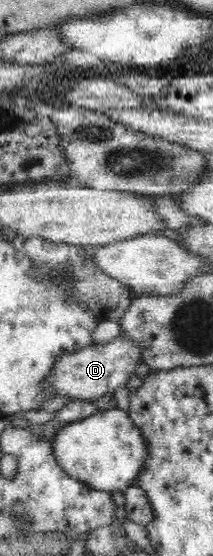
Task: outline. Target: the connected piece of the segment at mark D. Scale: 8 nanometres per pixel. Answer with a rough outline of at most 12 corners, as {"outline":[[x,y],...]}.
{"outline":[[116,336],[62,359],[47,389],[98,400],[126,389],[144,348]]}

